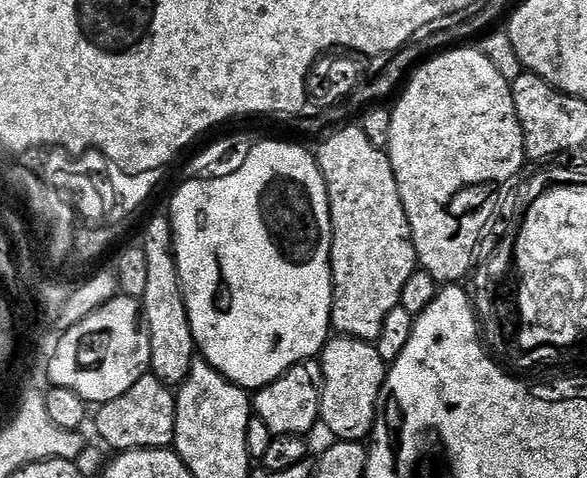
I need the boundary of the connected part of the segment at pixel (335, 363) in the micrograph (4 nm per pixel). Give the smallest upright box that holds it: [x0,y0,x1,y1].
[318,335,388,441]

